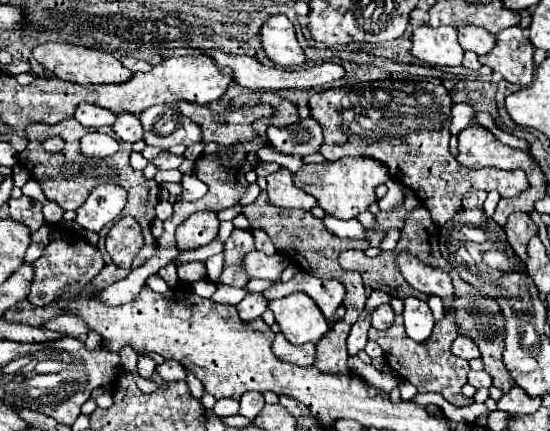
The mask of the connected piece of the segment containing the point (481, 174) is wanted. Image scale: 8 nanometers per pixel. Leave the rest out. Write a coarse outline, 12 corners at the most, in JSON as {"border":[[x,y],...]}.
{"border":[[379,80],[309,98],[325,160],[363,156],[445,226],[471,190],[523,170],[461,168],[445,86]]}

